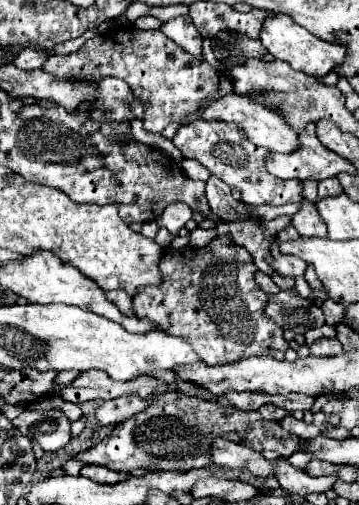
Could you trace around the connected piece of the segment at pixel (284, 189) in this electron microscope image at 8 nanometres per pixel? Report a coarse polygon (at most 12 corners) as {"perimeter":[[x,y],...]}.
{"perimeter":[[228,122],[182,124],[174,146],[242,192],[300,202],[302,182],[266,170],[270,150]]}

